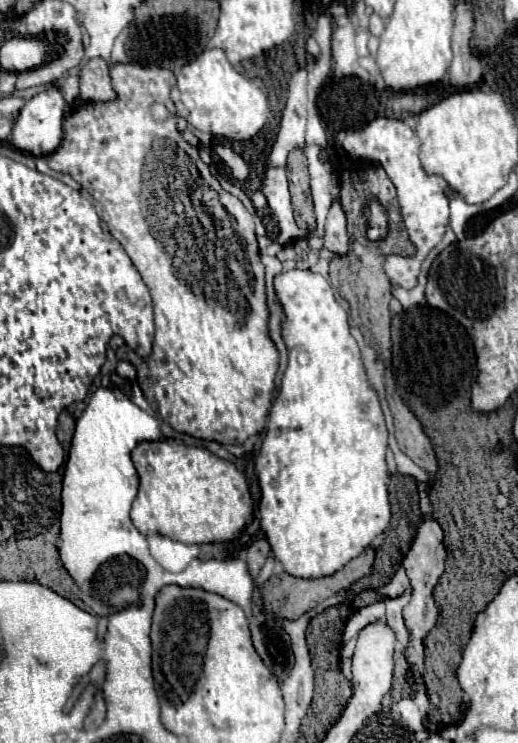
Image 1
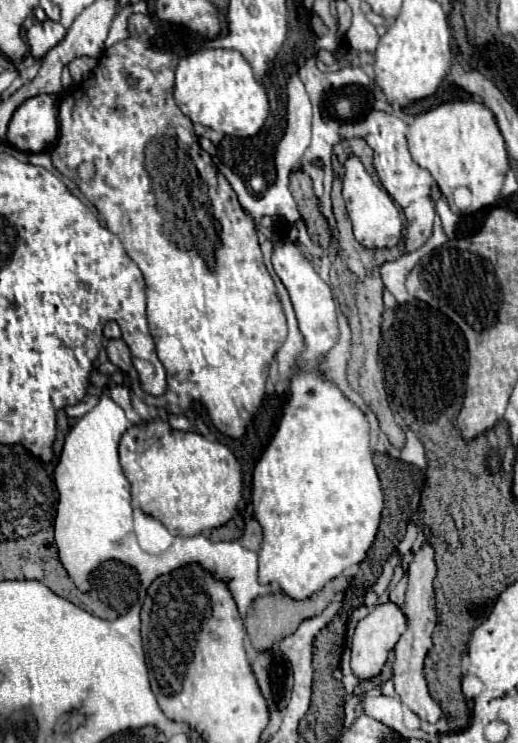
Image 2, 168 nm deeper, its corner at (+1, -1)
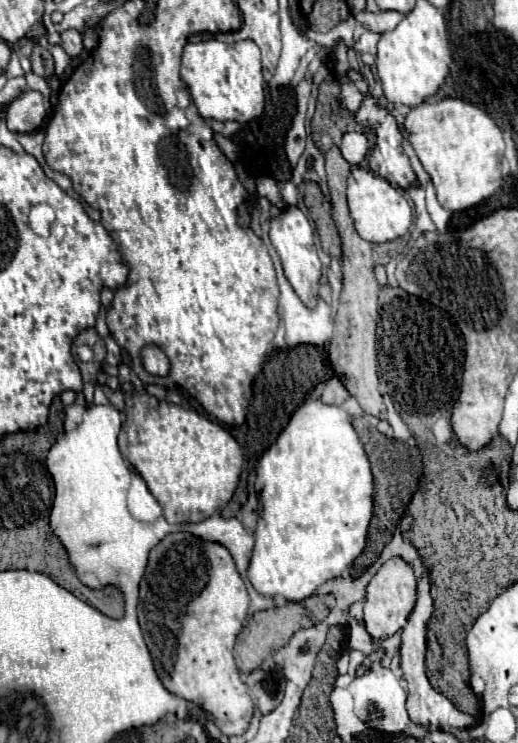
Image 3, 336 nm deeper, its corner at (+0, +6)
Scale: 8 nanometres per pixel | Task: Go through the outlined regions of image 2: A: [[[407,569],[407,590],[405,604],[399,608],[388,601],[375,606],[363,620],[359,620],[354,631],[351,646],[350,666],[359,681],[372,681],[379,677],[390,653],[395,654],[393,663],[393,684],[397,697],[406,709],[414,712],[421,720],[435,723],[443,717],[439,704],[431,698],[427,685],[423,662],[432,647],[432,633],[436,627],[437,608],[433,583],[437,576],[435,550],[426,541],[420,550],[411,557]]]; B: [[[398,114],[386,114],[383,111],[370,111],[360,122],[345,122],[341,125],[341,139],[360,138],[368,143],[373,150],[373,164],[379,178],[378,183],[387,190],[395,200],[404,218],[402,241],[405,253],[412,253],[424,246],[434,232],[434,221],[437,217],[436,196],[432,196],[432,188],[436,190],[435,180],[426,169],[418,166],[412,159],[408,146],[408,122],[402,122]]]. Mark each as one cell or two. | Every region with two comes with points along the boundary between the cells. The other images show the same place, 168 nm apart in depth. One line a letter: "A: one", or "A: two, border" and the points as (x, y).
A: two, border (401, 608), (406, 626), (397, 639), (393, 652)
B: one

